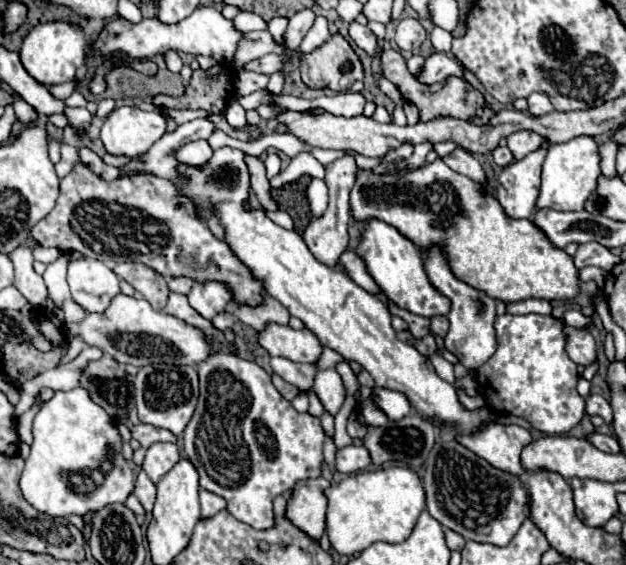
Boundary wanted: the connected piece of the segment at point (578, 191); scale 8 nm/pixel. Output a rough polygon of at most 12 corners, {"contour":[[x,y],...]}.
{"contour":[[592,136],[550,144],[536,206],[582,210],[596,190]]}

